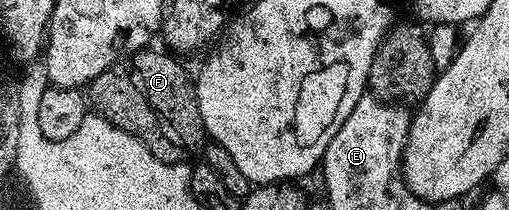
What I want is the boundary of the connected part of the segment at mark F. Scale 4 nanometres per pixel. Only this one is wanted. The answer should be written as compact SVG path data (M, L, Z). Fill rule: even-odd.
M145 47L139 53L131 54L127 59L115 61L102 75L92 80L90 101L96 104L95 112L114 123L120 130L138 138L152 155L160 162L183 164L189 162L192 155L196 156L203 150L207 133L202 123L202 115L196 102L196 87L193 78L179 65L171 52L155 53L155 48Z

